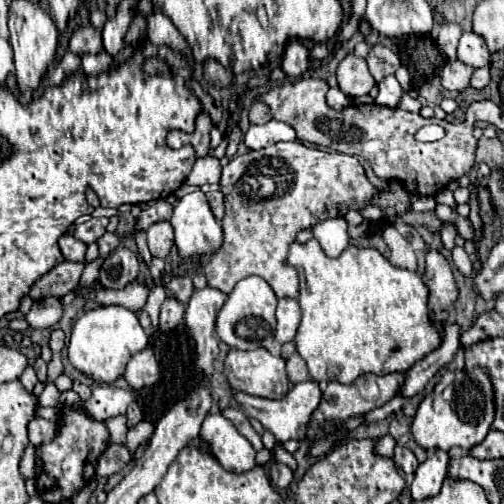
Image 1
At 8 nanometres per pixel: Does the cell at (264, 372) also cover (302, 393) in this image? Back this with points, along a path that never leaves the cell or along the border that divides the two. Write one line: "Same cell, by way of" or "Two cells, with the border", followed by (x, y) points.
Two cells, with the border (234, 391), (245, 392), (245, 394), (250, 394), (251, 396), (269, 398), (270, 400), (280, 400), (288, 394), (288, 391), (290, 391), (291, 386)

